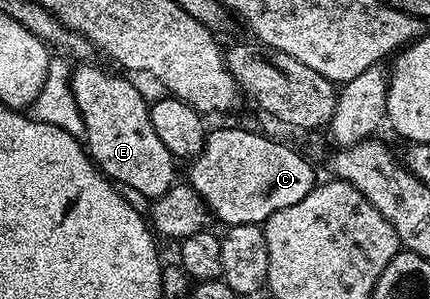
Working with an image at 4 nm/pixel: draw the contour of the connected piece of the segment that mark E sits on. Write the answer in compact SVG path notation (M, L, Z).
M82 63L70 74L70 86L76 95L76 107L84 115L85 148L93 162L119 186L136 187L140 195L153 199L164 195L176 184L176 159L164 147L152 127L150 105L142 93L121 72L109 73L95 63Z

